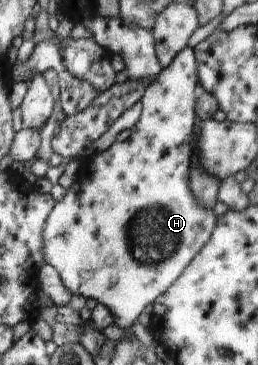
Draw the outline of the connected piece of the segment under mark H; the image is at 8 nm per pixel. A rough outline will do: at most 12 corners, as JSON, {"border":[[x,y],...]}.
{"border":[[194,50],[82,159],[42,242],[127,329],[207,245]]}

